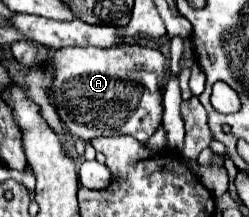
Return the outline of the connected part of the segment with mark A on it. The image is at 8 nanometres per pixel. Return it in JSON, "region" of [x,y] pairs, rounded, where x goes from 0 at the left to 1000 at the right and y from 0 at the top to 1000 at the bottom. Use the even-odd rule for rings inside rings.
{"region":[[[502,184],[470,221],[245,221],[213,267],[213,461],[269,599],[357,654],[390,627],[526,618],[590,654],[647,571],[655,488],[639,369],[663,267],[542,184]]]}

